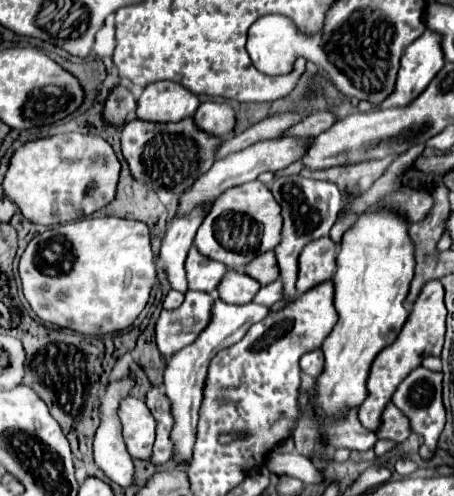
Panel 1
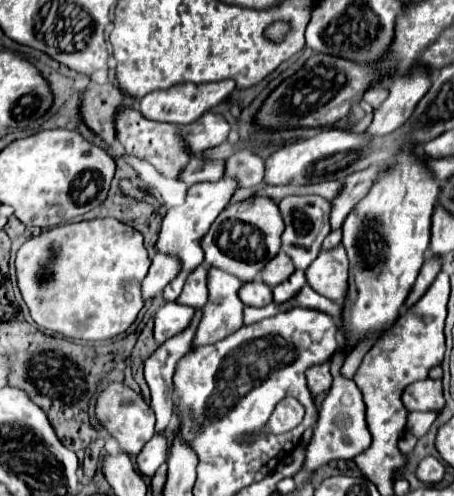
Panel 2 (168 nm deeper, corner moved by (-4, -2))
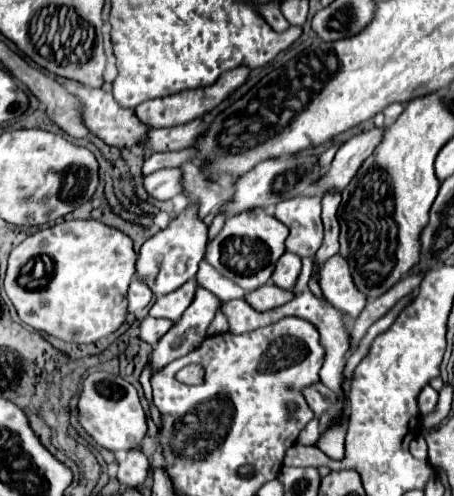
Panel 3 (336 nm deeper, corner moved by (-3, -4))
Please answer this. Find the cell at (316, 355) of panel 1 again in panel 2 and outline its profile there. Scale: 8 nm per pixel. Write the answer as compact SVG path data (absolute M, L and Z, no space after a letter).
M330 360L324 362L324 364L318 364L318 366L312 366L308 372L306 372L306 380L308 380L308 388L312 392L312 396L324 392L324 390L330 390L332 386L332 374L330 374Z

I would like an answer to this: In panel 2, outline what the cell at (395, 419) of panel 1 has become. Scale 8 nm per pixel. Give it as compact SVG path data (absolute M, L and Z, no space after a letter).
M410 412L408 414L408 422L406 422L406 430L410 434L414 434L416 438L422 438L428 428L432 426L432 422L436 420L436 412Z

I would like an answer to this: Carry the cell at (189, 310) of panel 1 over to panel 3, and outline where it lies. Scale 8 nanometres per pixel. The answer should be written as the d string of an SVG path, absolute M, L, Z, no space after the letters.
M147 316L147 318L143 318L141 324L139 324L139 338L141 338L143 342L147 342L147 344L153 346L171 326L173 326L171 320Z

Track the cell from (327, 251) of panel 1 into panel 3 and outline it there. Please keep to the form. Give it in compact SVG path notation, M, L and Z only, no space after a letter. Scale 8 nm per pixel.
M335 254L325 262L319 284L331 306L339 308L349 318L357 318L367 304L367 296L357 290L351 270L341 254Z

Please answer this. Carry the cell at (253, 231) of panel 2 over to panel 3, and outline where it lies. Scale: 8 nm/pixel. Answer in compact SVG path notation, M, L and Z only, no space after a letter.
M263 208L247 210L227 218L219 236L207 246L205 260L211 266L215 266L215 270L219 270L225 278L231 278L231 282L241 286L245 294L249 294L269 282L277 260L285 252L287 234L287 226L279 222L275 216L267 216Z

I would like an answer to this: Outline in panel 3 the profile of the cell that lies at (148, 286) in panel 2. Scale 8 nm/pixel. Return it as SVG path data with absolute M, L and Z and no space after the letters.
M133 280L131 286L129 286L129 292L127 292L127 302L129 302L127 312L135 314L137 310L143 310L143 308L149 304L151 296L153 296L153 292L151 292L143 282Z

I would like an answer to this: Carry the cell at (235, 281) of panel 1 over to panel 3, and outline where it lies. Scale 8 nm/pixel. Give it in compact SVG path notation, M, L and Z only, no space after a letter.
M265 284L265 286L261 286L259 290L253 290L251 294L247 294L247 302L255 308L255 310L259 310L259 312L265 312L265 310L273 310L273 308L277 308L277 306L283 306L283 304L287 304L289 300L293 300L293 292L289 292L289 290L283 290L283 288L279 288L279 286L275 286L275 284Z

